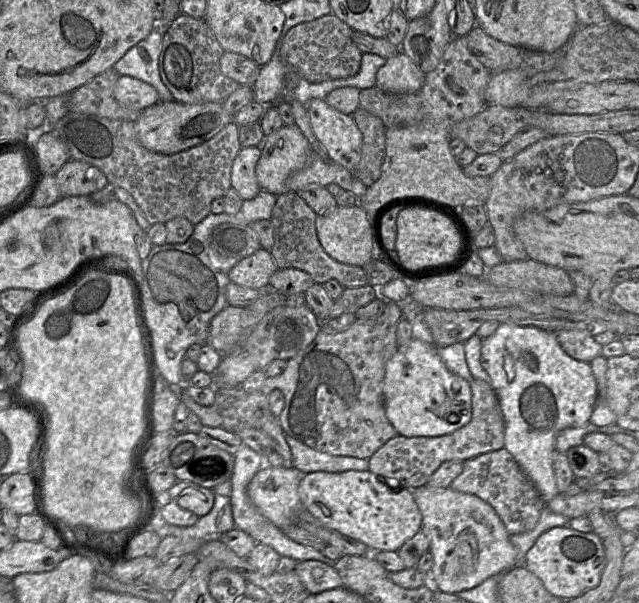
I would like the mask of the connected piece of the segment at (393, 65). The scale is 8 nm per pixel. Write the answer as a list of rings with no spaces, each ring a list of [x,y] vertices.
[[[399,51],[377,71],[375,87],[393,94],[416,93],[420,91],[424,77],[413,61]]]

